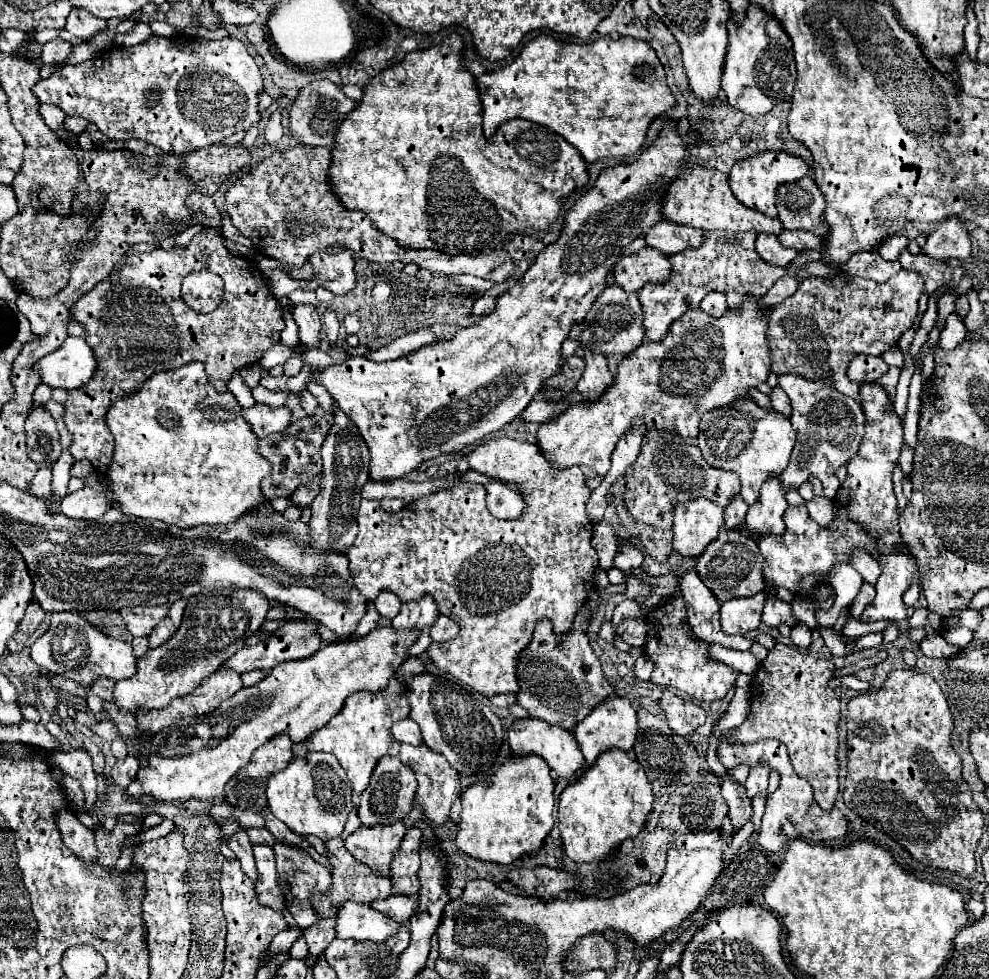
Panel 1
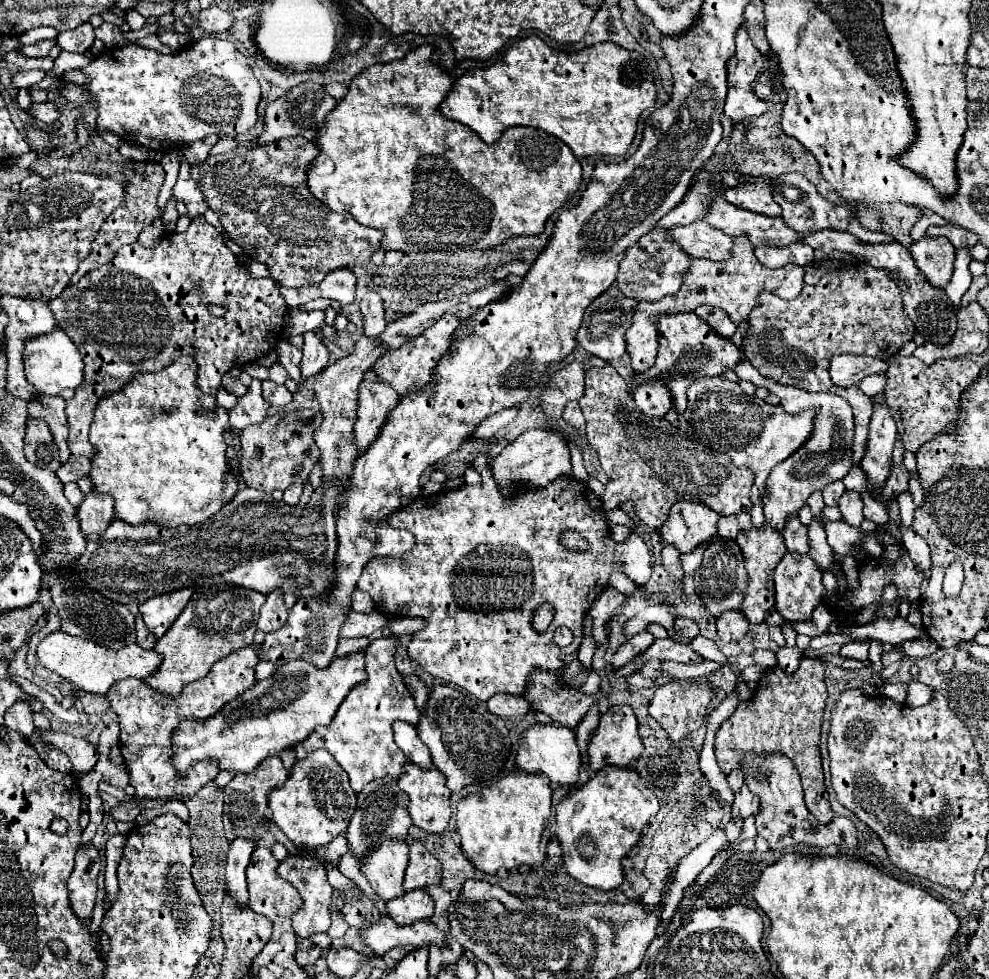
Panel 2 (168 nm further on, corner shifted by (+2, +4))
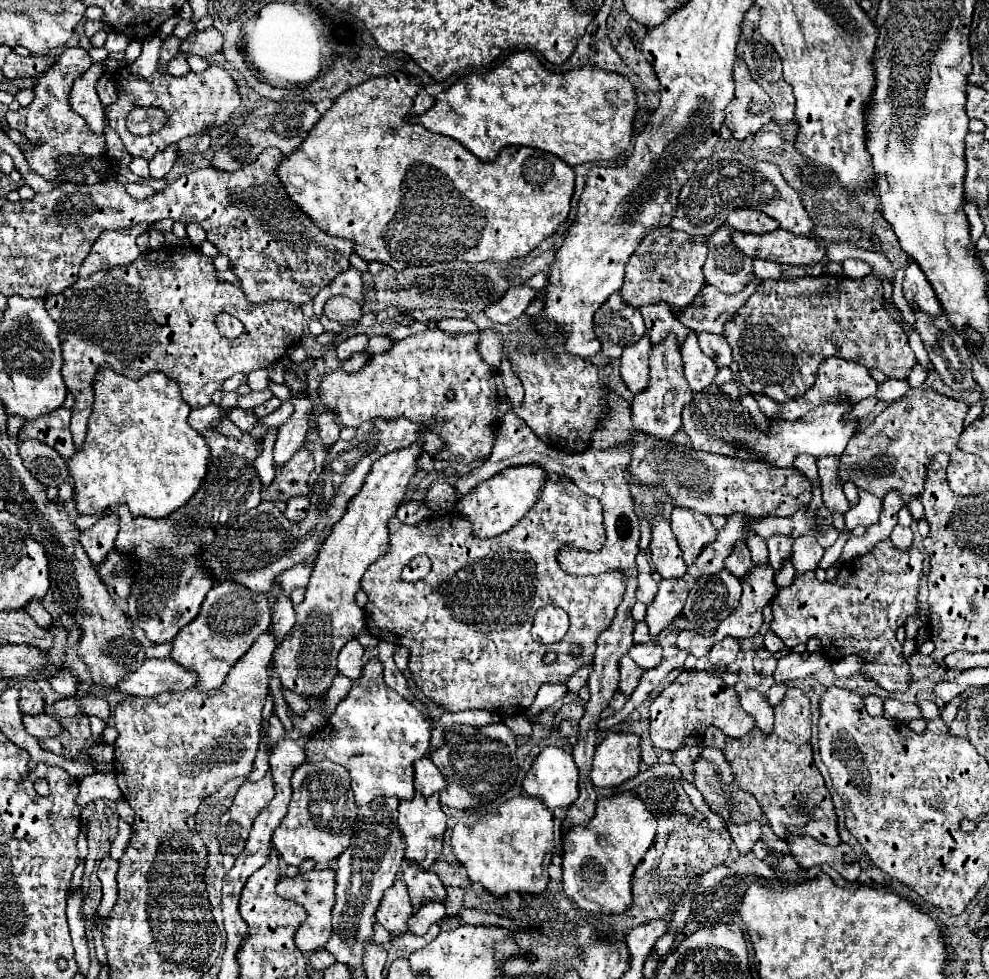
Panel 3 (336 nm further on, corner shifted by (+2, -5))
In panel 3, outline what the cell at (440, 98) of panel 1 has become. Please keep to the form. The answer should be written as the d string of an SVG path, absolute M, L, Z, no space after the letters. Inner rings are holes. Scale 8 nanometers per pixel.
M402 71L372 77L344 91L298 151L280 163L278 177L286 193L322 231L350 239L362 259L386 263L396 271L452 259L478 263L524 257L566 221L574 169L552 153L518 145L504 147L496 161L484 163L456 139L434 135L412 123L412 117L430 109L432 103L434 97L422 85L410 83Z

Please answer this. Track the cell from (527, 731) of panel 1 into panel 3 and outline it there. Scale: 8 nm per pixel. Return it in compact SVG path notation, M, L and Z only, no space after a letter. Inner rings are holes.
M544 747L522 781L530 797L540 797L548 809L568 807L578 797L578 767L562 747Z

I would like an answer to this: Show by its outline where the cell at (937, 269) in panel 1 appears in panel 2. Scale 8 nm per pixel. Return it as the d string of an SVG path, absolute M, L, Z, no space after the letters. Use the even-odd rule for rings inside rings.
M820 230L816 234L804 234L802 242L812 246L814 250L822 250L824 254L840 250L840 252L848 252L848 254L858 256L860 260L868 262L870 266L874 266L878 270L890 270L888 274L890 274L890 278L894 278L898 282L898 286L902 290L904 310L906 310L908 318L914 322L916 332L920 332L922 336L926 334L926 338L932 344L936 344L936 346L946 346L954 338L954 332L956 332L956 312L954 312L954 306L952 306L950 298L946 296L944 290L936 290L934 286L928 286L928 280L920 274L920 270L916 270L916 266L912 262L912 254L910 254L908 248L900 246L898 242L862 244L850 232L838 232L838 230Z

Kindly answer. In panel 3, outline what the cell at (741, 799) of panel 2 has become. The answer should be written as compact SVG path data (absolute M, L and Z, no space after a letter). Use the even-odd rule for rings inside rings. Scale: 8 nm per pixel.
M728 823L726 827L728 827L728 831L730 831L730 835L732 835L740 853L750 851L762 835L760 823Z

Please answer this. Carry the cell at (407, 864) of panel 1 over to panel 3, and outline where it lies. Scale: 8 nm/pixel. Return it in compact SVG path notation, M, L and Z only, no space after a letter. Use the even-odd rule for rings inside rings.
M408 865L402 871L402 879L408 887L408 895L410 895L410 903L412 903L414 911L418 911L422 899L434 899L434 901L446 899L446 887L442 885L442 881L438 879L436 873Z

